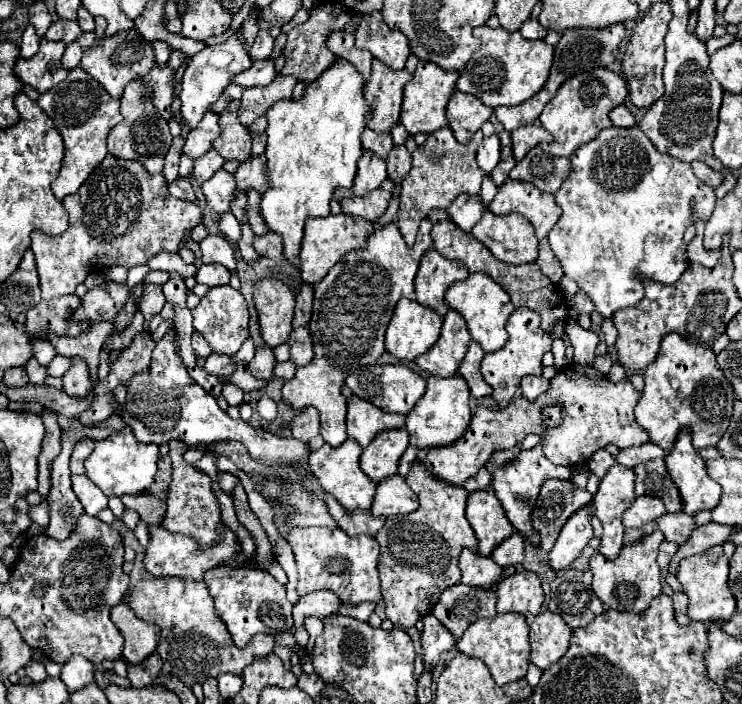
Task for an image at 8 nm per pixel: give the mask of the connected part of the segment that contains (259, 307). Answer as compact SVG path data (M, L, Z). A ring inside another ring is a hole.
M266 277L254 283L254 305L264 343L272 349L286 343L292 333L294 293L278 279Z

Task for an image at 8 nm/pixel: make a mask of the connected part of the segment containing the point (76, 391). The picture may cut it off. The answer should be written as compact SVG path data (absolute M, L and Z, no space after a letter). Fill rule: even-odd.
M72 357L70 369L62 375L62 383L64 383L64 391L70 397L88 397L92 391L92 379L88 373L88 365L82 357Z

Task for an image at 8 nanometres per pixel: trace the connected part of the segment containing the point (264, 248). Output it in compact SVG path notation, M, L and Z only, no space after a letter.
M268 231L268 233L262 235L262 237L256 237L256 239L254 239L254 249L256 249L260 255L270 257L270 259L274 259L274 261L282 261L282 259L284 259L284 255L282 255L282 239L280 239L280 235L276 235L276 233L272 233L272 231Z

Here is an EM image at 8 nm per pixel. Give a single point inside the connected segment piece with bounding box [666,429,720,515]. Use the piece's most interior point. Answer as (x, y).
(698, 492)

